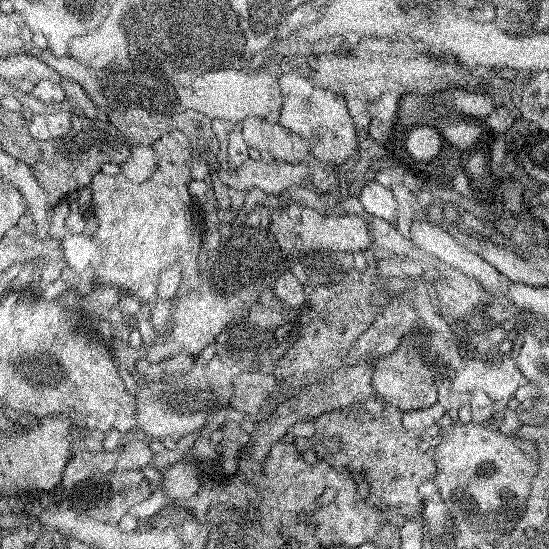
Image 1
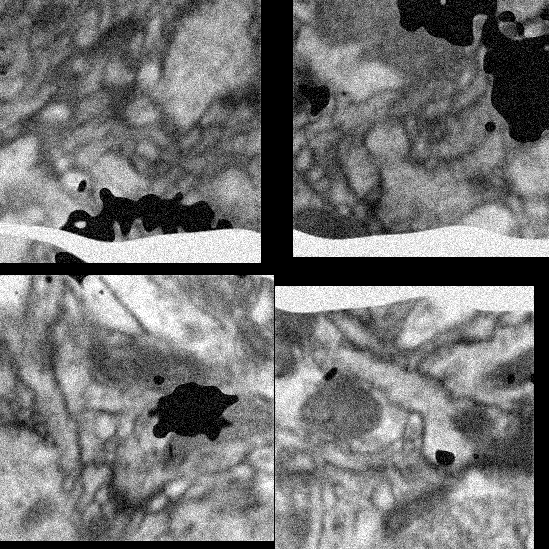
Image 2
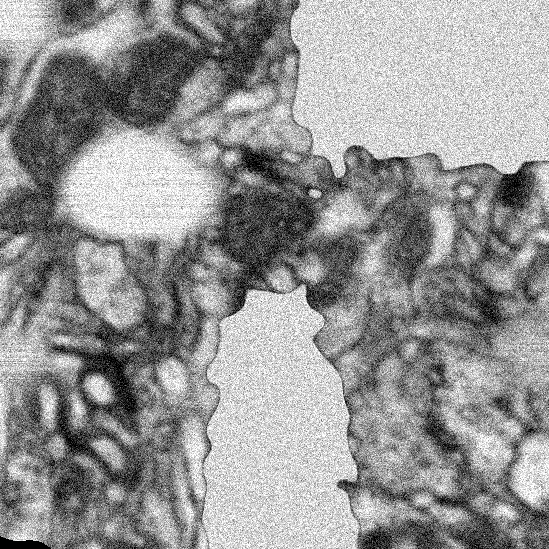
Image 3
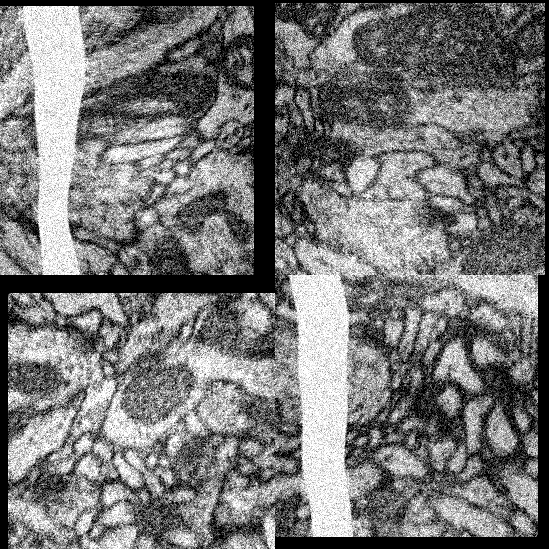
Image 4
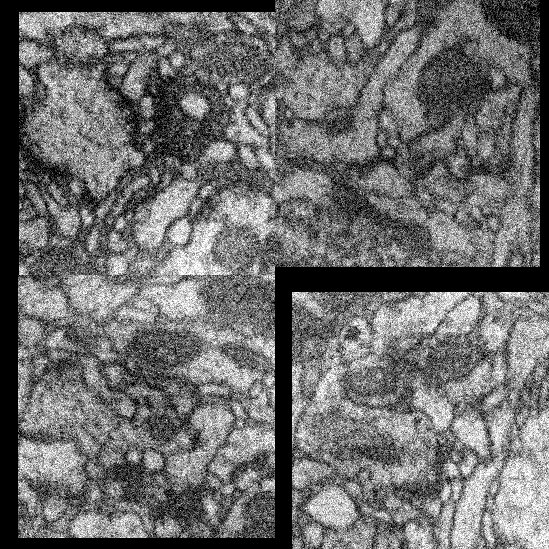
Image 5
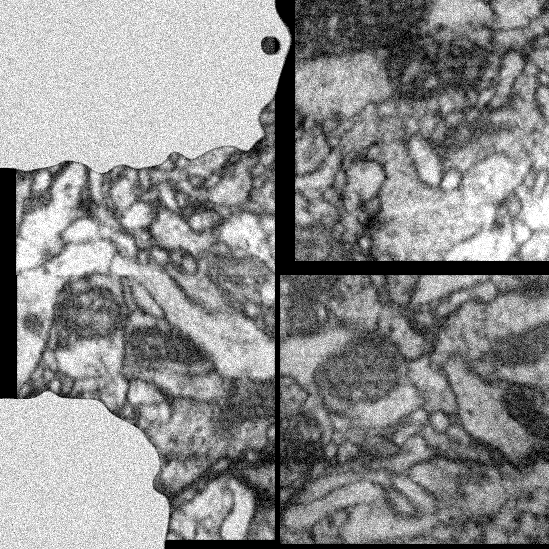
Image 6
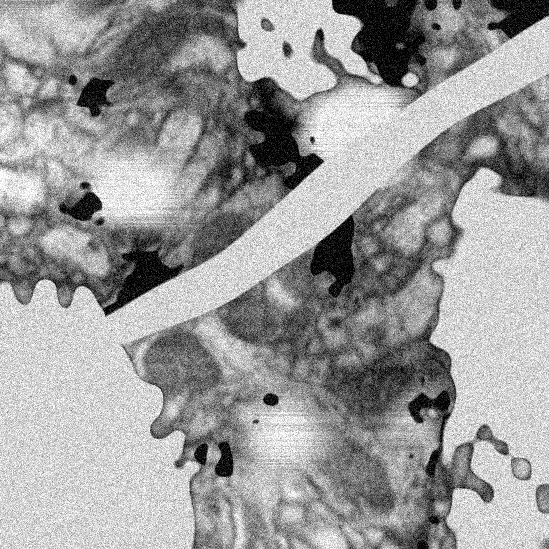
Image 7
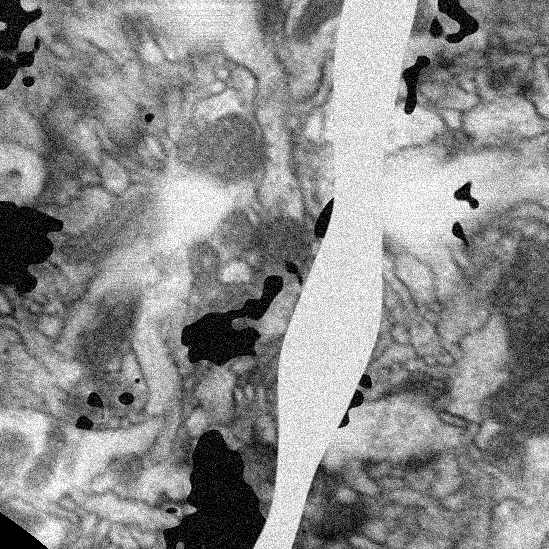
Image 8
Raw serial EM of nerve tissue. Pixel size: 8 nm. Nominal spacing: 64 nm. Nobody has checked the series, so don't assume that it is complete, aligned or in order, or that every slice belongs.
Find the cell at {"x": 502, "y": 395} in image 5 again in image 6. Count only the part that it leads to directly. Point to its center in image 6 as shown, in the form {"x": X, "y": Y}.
{"x": 140, "y": 392}

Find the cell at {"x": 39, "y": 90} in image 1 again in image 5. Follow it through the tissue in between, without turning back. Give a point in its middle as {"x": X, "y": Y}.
{"x": 31, "y": 332}

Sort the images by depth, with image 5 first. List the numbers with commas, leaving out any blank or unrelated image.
5, 7, 2, 8, 6, 4, 3, 1

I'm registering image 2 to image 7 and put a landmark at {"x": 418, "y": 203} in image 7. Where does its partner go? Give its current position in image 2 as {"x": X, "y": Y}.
{"x": 104, "y": 153}

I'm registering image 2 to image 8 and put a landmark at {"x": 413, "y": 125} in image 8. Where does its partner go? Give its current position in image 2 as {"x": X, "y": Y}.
{"x": 489, "y": 221}

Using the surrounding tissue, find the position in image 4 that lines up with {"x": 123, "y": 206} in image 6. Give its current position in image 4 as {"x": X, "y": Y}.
{"x": 432, "y": 461}

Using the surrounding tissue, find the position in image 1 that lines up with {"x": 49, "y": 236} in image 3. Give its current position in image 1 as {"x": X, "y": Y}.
{"x": 285, "y": 42}

